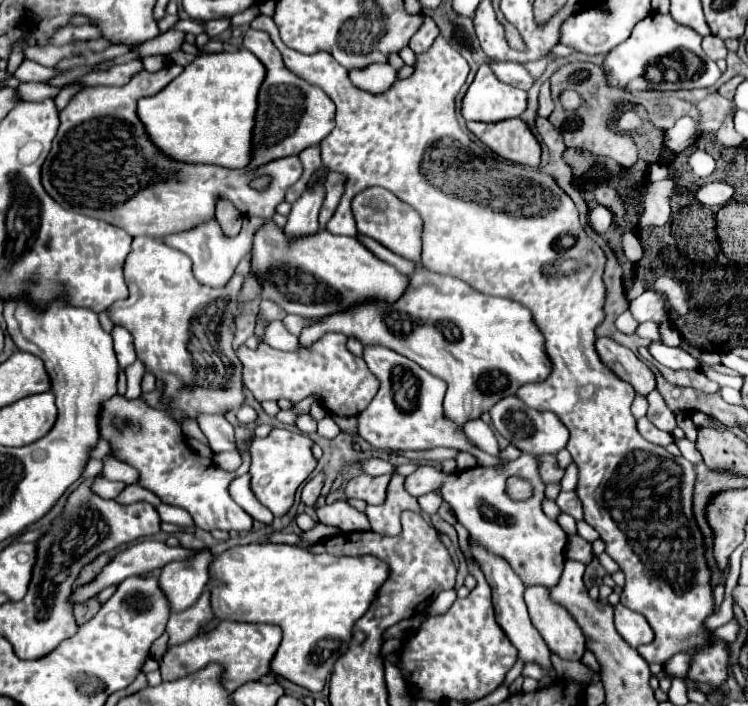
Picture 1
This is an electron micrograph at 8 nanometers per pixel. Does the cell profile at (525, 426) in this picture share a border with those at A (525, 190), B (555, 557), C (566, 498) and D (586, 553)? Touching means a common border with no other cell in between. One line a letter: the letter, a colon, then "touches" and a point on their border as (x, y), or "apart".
A: touches (549, 411)
B: touches (530, 454)
C: apart
D: apart

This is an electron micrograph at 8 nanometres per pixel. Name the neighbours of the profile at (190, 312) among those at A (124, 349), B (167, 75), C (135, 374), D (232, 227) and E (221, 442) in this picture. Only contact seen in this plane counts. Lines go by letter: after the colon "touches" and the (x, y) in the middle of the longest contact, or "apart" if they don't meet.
A: touches (131, 337)
B: touches (149, 237)
C: touches (143, 364)
D: apart
E: touches (209, 414)

